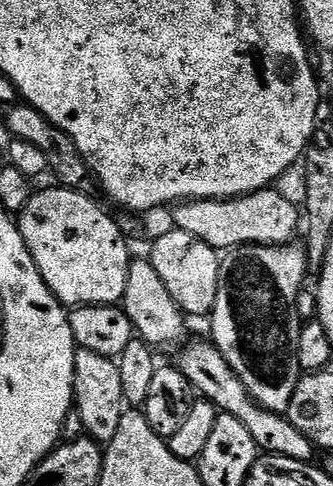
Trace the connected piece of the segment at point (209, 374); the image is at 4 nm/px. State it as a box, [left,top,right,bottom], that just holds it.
[176,343,316,462]

